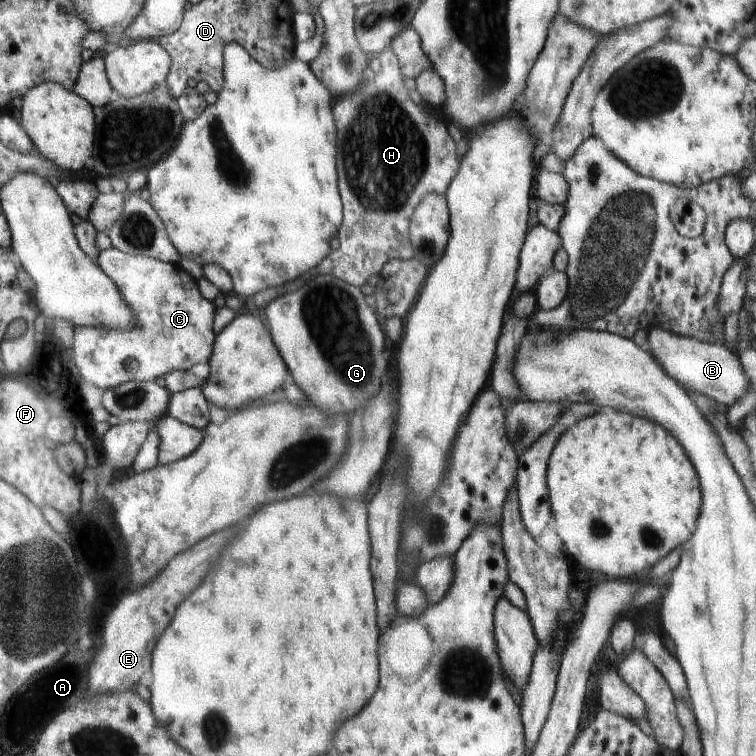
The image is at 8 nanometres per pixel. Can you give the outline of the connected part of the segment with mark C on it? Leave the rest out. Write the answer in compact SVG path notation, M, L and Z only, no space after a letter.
M116 247L102 251L98 262L124 293L126 300L136 311L139 322L131 331L119 331L107 326L77 327L72 348L73 358L84 381L105 392L130 381L155 381L167 372L185 371L195 364L210 360L215 346L212 320L216 310L212 302L200 296L197 281L179 262L167 263L154 257L128 254Z

